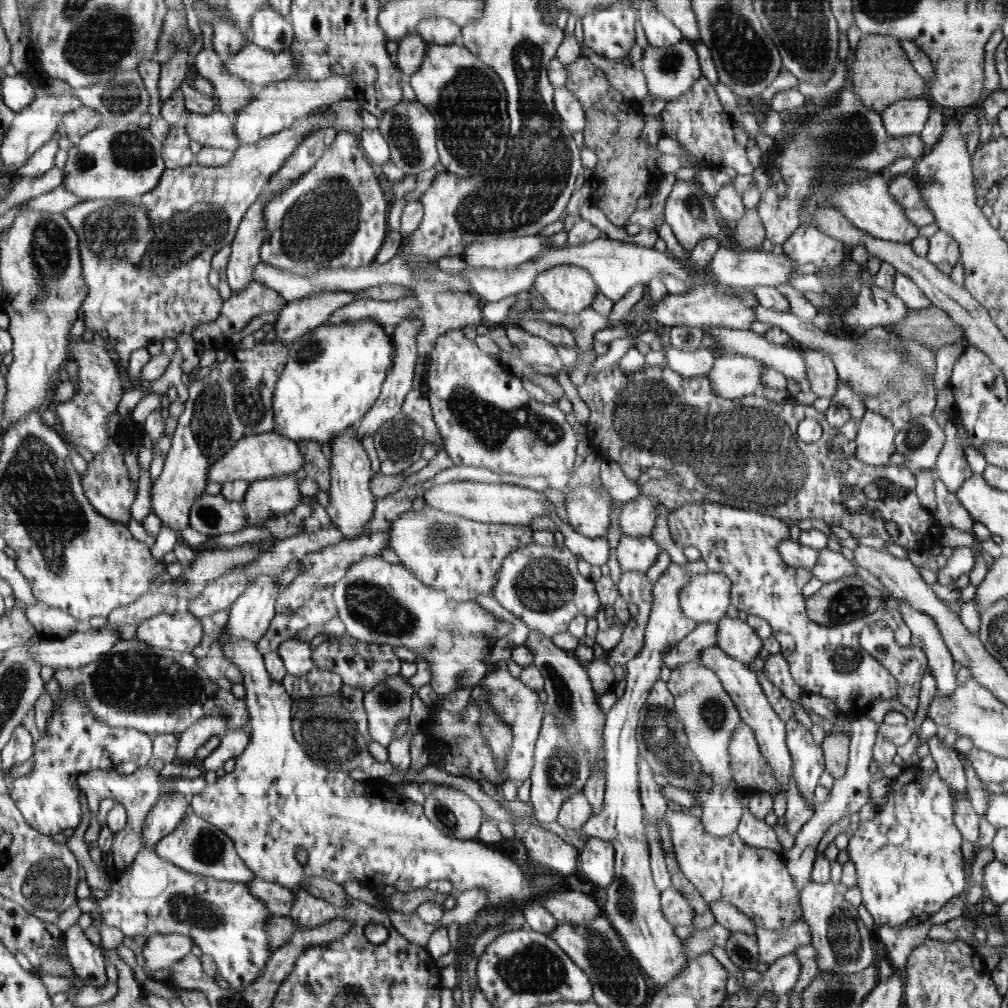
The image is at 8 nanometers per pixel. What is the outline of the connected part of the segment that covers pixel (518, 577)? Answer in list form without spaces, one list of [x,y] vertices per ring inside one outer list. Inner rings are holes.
[[[532,542],[526,547],[519,547],[503,560],[493,598],[502,608],[526,623],[529,629],[536,629],[544,637],[552,638],[567,632],[577,614],[583,614],[588,620],[594,617],[597,620],[596,612],[602,604],[594,584],[578,572],[576,557],[564,544],[539,545]]]

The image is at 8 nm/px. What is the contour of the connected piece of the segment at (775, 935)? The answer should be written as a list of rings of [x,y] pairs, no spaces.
[[[804,919],[782,930],[757,926],[755,935],[759,946],[759,961],[762,965],[765,963],[771,965],[781,956],[795,952],[795,948],[811,944],[812,940],[809,924]]]

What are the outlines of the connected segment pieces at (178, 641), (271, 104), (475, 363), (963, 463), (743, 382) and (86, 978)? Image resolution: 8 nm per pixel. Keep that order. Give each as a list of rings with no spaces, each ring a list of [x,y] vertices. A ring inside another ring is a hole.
[[[189,610],[160,613],[141,623],[135,638],[152,647],[192,652],[203,638],[203,626]]]
[[[332,75],[330,79],[319,81],[288,78],[262,87],[255,99],[243,106],[233,118],[240,147],[254,145],[264,137],[287,129],[294,120],[304,118],[321,107],[333,105],[348,95],[350,88],[351,78],[348,75]]]
[[[454,329],[438,337],[427,361],[424,395],[430,401],[433,419],[454,464],[480,466],[500,475],[516,474],[522,478],[544,476],[550,487],[564,489],[570,472],[574,470],[578,438],[559,407],[530,398],[522,386],[522,379],[510,371],[506,374],[506,370],[498,366],[498,358],[494,360],[490,355],[486,356],[474,339],[466,338],[462,329]]]
[[[940,412],[935,417],[946,436],[946,443],[937,456],[935,469],[949,492],[955,493],[973,472],[970,462],[966,460],[962,445],[958,443],[956,421],[945,412]]]
[[[718,353],[715,359],[715,366],[707,374],[711,380],[715,393],[726,400],[736,400],[748,395],[754,395],[761,386],[765,370],[765,361],[747,355]]]
[[[78,923],[72,924],[65,933],[65,954],[74,972],[85,982],[95,987],[104,986],[106,956],[101,946],[95,946],[86,937]]]

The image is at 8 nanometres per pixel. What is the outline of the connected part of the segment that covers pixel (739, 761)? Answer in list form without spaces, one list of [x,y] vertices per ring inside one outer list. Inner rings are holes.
[[[741,722],[730,744],[732,778],[738,788],[755,787],[762,793],[772,795],[779,785],[760,749],[752,728]]]

